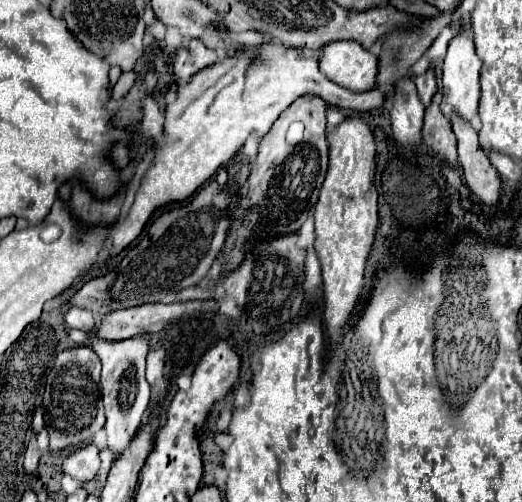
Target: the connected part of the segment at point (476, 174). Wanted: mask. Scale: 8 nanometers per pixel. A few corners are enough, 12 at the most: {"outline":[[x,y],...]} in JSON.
{"outline":[[450,117],[458,161],[474,195],[498,203],[500,177],[480,149],[478,133]]}

